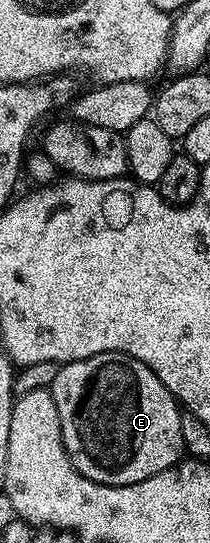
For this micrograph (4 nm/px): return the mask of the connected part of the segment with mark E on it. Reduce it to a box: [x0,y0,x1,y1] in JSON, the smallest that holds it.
[48,353,184,485]

